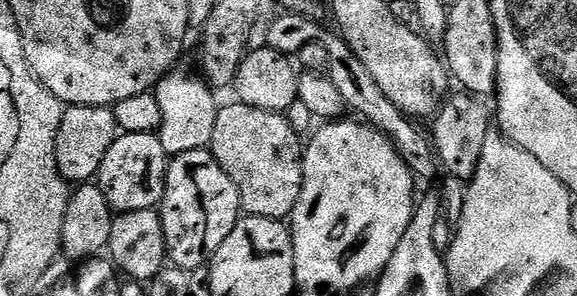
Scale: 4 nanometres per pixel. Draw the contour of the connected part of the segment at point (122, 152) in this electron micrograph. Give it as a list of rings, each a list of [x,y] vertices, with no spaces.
[[[120,133],[110,151],[106,151],[106,159],[102,159],[98,174],[98,184],[113,210],[116,213],[129,213],[156,209],[166,191],[169,160],[157,134]]]

